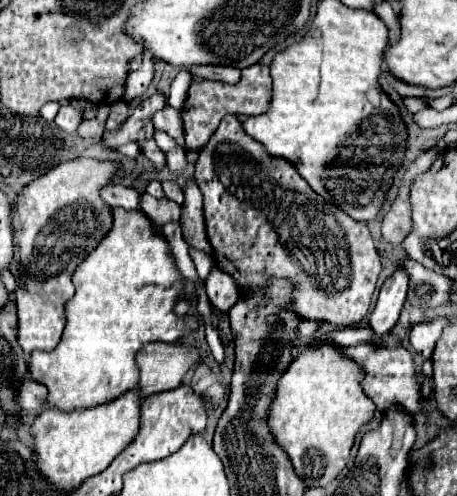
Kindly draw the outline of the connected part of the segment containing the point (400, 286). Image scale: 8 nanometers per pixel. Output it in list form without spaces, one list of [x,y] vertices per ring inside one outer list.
[[[397,268],[395,274],[387,278],[385,284],[381,286],[377,304],[369,314],[369,326],[373,330],[371,342],[375,346],[381,346],[381,336],[391,334],[393,326],[397,324],[405,296],[407,296],[407,272]]]

